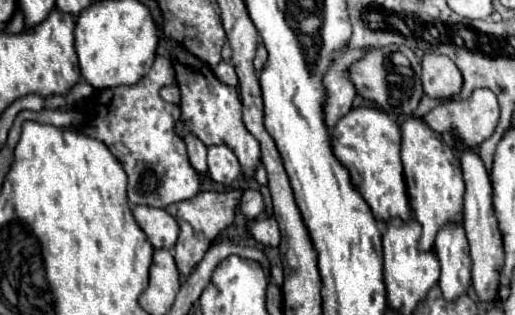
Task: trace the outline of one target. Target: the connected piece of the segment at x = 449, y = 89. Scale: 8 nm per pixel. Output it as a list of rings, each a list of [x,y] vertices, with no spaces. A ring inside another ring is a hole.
[[[425,53],[421,59],[423,65],[423,89],[425,95],[433,99],[449,99],[453,95],[459,95],[459,89],[463,87],[463,77],[457,69],[457,65],[447,55],[437,53]]]

